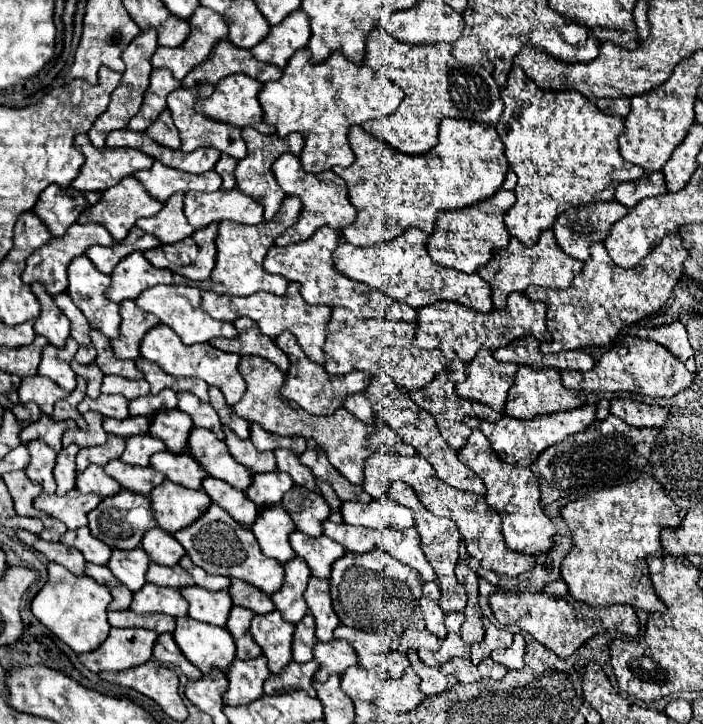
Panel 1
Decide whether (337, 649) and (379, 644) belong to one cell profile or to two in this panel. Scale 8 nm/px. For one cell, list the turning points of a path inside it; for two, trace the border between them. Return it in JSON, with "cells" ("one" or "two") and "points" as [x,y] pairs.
{"cells":"two","points":[[334,638],[344,639],[345,641],[348,641],[351,644],[351,647],[353,647],[353,649],[356,651],[358,657],[358,664]]}

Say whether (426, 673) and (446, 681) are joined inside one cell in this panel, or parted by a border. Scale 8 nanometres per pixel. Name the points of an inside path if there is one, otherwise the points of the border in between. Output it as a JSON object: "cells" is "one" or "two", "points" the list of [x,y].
{"cells":"one","points":[[436,677]]}

